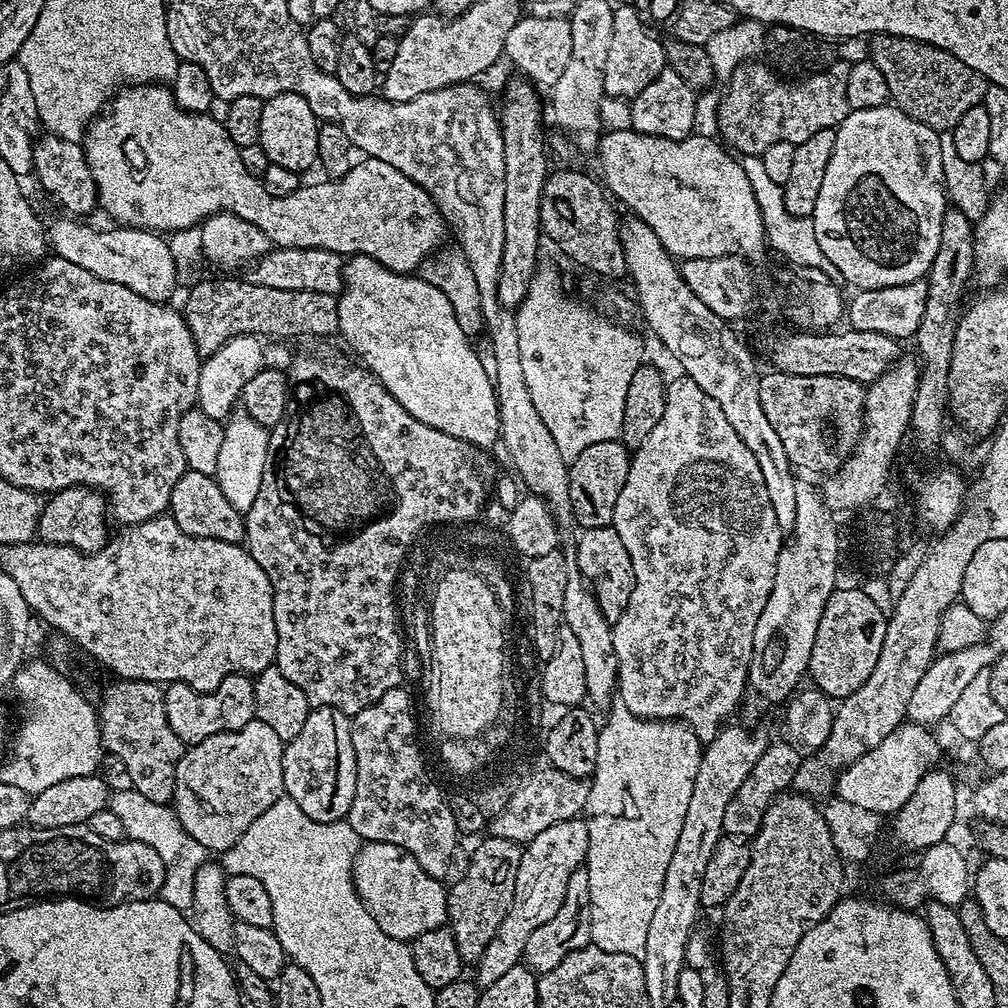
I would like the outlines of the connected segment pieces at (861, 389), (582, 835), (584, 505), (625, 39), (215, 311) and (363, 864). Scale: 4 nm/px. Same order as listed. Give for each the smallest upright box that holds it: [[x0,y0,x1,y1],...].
[[758,370,865,474],[474,818,588,989],[568,439,632,529],[604,3,666,98],[182,279,340,358],[353,842,448,942]]

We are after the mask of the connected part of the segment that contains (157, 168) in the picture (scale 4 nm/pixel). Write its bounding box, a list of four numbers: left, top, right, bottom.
[82,82,446,274]

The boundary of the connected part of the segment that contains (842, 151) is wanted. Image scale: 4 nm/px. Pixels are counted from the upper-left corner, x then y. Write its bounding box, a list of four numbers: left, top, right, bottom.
[811,106,946,289]

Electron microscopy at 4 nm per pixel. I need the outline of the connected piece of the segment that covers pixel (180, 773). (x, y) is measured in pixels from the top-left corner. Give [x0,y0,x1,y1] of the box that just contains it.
[171,720,285,854]

